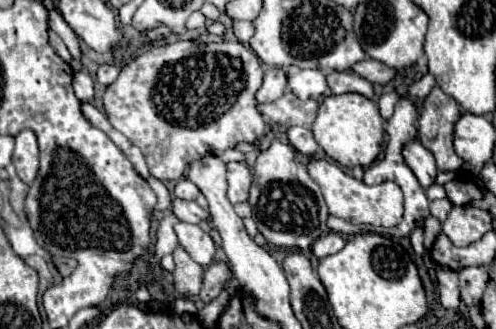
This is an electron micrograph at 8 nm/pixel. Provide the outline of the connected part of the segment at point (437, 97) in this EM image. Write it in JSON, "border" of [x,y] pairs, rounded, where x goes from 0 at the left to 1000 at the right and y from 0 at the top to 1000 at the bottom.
{"border":[[[885,264],[853,307],[845,356],[845,429],[865,453],[881,489],[885,520],[917,520],[929,508],[929,483],[913,459],[913,392],[929,356],[929,331],[917,301],[897,289]]]}

